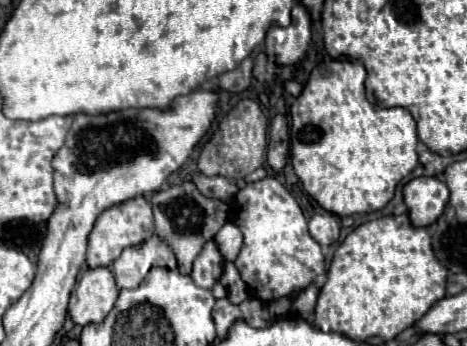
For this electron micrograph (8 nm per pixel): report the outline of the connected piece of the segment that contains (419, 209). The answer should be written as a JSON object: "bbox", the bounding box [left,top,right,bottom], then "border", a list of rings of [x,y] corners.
{"bbox":[403,176,449,228],"border":[[[433,176],[413,178],[403,186],[403,202],[415,228],[431,226],[443,212],[449,200],[445,182]]]}

